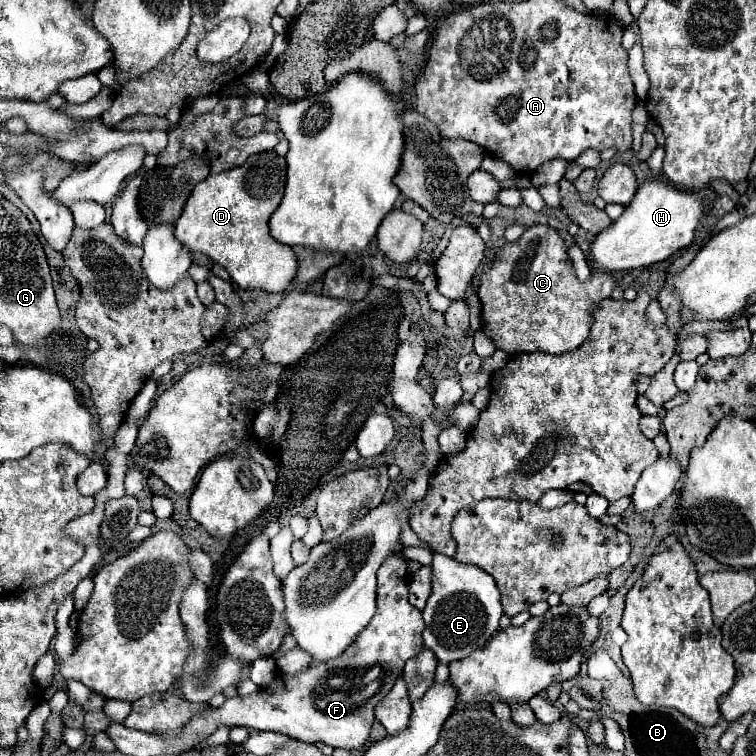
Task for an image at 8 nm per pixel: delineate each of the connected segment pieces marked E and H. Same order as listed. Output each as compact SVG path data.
M434 554L432 560L432 594L424 608L424 646L430 648L438 662L454 662L470 656L472 650L482 648L492 634L498 632L498 620L502 616L500 594L484 570L472 564L458 564L454 558Z
M648 180L638 188L634 202L626 206L618 222L598 234L590 248L592 266L616 272L616 270L634 270L644 268L656 262L662 262L676 254L678 250L690 246L694 232L706 212L706 200L702 192L686 192L670 186L666 180Z

